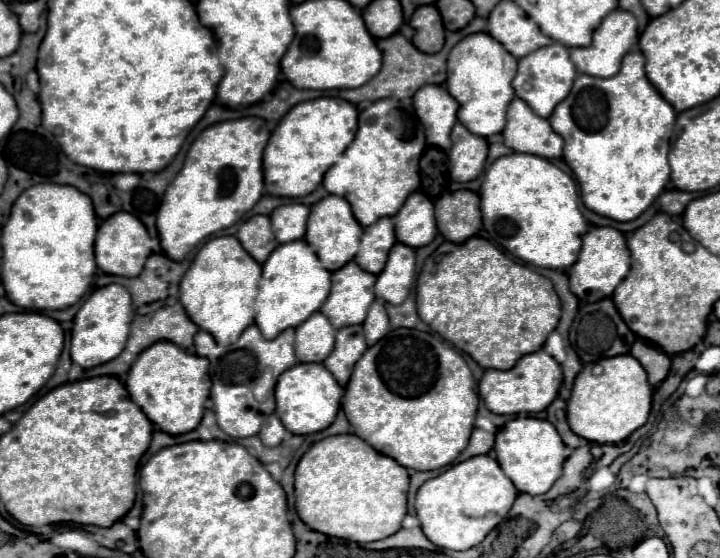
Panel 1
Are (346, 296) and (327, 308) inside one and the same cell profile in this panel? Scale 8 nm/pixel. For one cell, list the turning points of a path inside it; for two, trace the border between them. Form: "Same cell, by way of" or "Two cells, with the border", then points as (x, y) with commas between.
Same cell, by way of (337, 298)

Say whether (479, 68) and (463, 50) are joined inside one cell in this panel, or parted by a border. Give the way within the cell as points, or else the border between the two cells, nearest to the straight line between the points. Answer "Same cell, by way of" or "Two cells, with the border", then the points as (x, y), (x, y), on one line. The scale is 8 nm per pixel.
Same cell, by way of (466, 62)

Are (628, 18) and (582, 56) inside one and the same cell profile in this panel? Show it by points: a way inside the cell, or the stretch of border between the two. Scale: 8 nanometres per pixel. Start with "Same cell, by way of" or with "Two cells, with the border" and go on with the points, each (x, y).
Same cell, by way of (628, 27), (613, 48), (600, 57)

